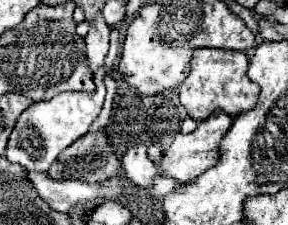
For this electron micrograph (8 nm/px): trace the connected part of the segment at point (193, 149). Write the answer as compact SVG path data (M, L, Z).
M216 110L212 116L198 122L198 128L194 132L176 134L176 138L170 144L168 152L162 154L162 162L160 162L158 170L164 172L166 176L178 180L178 182L194 180L194 176L200 176L212 164L216 164L216 160L218 160L218 142L222 140L222 136L224 136L226 128L230 128L230 124L232 124L232 116L228 116L224 110Z

